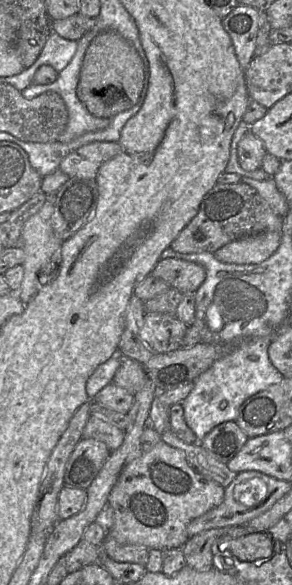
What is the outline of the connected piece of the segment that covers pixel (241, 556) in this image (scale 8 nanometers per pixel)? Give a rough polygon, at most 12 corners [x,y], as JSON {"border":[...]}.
{"border":[[267,533],[231,540],[229,550],[241,561],[270,559],[274,543]]}

